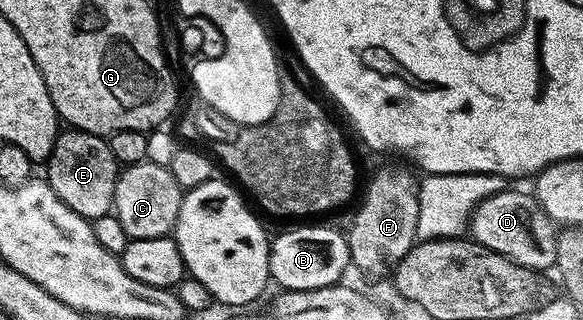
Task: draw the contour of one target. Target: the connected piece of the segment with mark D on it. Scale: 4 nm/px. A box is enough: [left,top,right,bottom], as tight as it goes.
[467,189,554,268]

